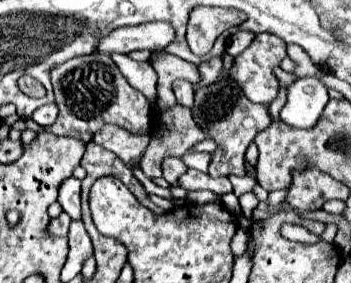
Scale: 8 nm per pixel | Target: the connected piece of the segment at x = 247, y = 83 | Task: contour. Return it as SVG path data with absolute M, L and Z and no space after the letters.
M259 33L251 47L247 47L233 63L229 75L243 87L245 95L255 101L269 105L277 97L279 81L273 75L273 69L279 67L285 59L285 43L275 35Z

